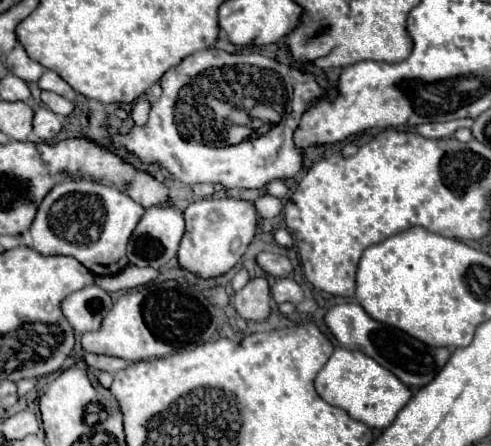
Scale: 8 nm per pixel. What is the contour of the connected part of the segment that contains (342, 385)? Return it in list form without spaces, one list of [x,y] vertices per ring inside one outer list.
[[[336,347],[324,369],[318,373],[314,385],[326,403],[344,409],[346,413],[350,411],[352,419],[372,429],[386,429],[394,421],[396,413],[412,399],[412,391],[392,371],[384,369],[362,351],[346,347]]]

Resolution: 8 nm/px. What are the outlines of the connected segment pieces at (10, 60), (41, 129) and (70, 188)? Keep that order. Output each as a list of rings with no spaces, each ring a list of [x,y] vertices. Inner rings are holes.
[[[20,43],[6,55],[6,65],[16,77],[20,77],[24,81],[38,81],[44,73],[44,67],[40,63],[32,61]]]
[[[38,107],[34,111],[34,135],[42,141],[48,141],[60,133],[60,119],[48,107]]]
[[[90,179],[62,181],[46,195],[38,209],[34,227],[30,227],[32,247],[42,255],[72,255],[94,275],[116,275],[128,265],[126,241],[142,215],[144,207],[112,185]]]

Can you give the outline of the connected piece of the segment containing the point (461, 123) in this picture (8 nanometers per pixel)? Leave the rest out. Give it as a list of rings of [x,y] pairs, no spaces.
[[[466,117],[466,119],[446,121],[446,123],[424,123],[424,125],[418,125],[416,131],[424,137],[450,137],[458,127],[470,127],[472,123],[474,119]]]

